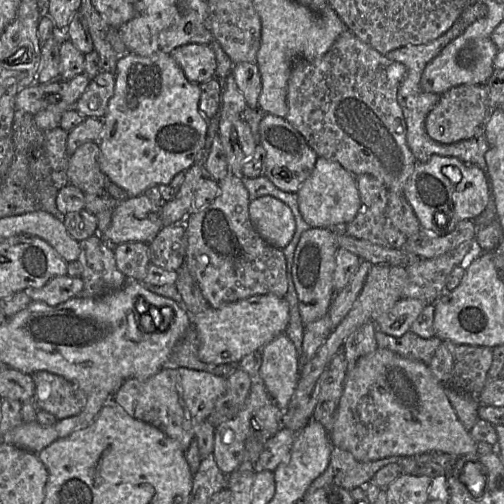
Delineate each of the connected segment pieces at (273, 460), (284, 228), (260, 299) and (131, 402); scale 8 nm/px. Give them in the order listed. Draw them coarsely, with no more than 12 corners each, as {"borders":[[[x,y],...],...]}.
{"borders":[[[282,427],[269,438],[256,471],[273,472],[289,456],[297,433]],[[273,196],[249,204],[255,230],[269,244],[284,248],[296,221]],[[250,296],[192,316],[198,358],[237,364],[285,333],[286,299]],[[164,367],[112,401],[186,451],[226,378]]]}

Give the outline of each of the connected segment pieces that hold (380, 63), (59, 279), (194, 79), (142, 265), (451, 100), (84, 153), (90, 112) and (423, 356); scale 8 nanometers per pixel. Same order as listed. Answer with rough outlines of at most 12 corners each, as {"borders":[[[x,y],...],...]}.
{"borders":[[[346,29],[293,61],[284,118],[318,157],[404,193],[392,62]],[[66,274],[24,292],[57,306],[78,296],[82,278]],[[188,43],[170,55],[192,83],[215,77],[208,44]],[[149,244],[114,246],[117,268],[142,281],[150,264]],[[485,84],[440,94],[426,131],[443,144],[482,130],[489,113]],[[98,142],[68,158],[66,177],[85,194],[106,192]],[[101,71],[74,108],[85,118],[104,118],[115,76]],[[378,328],[378,348],[429,365],[442,342],[411,330],[400,337]]]}

